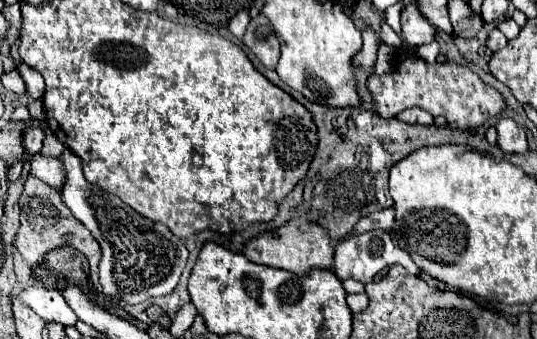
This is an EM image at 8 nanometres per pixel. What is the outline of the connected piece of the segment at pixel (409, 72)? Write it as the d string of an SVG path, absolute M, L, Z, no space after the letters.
M396 52L394 72L386 76L372 74L368 78L368 88L374 96L376 112L384 118L394 118L398 112L418 106L422 110L428 110L432 116L446 116L448 126L460 130L482 126L484 120L496 118L506 106L502 94L484 84L470 68L452 62L428 64L422 58L404 52Z

